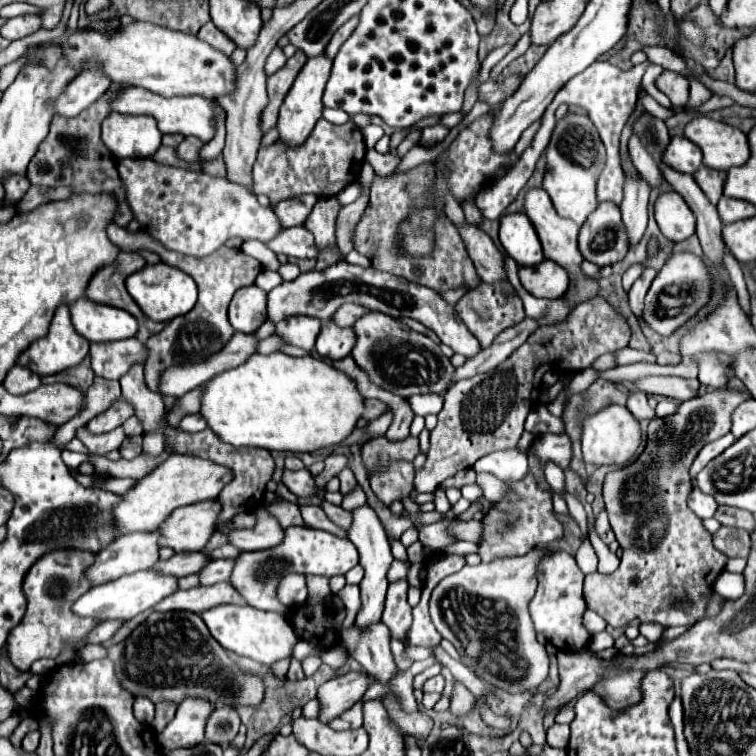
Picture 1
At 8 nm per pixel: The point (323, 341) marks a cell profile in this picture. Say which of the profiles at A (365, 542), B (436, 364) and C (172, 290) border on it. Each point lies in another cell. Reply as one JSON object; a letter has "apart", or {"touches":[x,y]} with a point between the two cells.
{"A":"apart","B":{"touches":[355,339]},"C":"apart"}

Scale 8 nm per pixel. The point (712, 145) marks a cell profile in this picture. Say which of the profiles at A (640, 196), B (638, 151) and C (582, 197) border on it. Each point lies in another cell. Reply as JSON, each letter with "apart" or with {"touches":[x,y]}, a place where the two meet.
{"A":"apart","B":"apart","C":"apart"}

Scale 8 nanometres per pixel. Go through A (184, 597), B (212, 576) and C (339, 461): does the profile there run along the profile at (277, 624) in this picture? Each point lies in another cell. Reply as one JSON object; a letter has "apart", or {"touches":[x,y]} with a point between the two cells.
{"A":{"touches":[221,604]},"B":"apart","C":"apart"}

